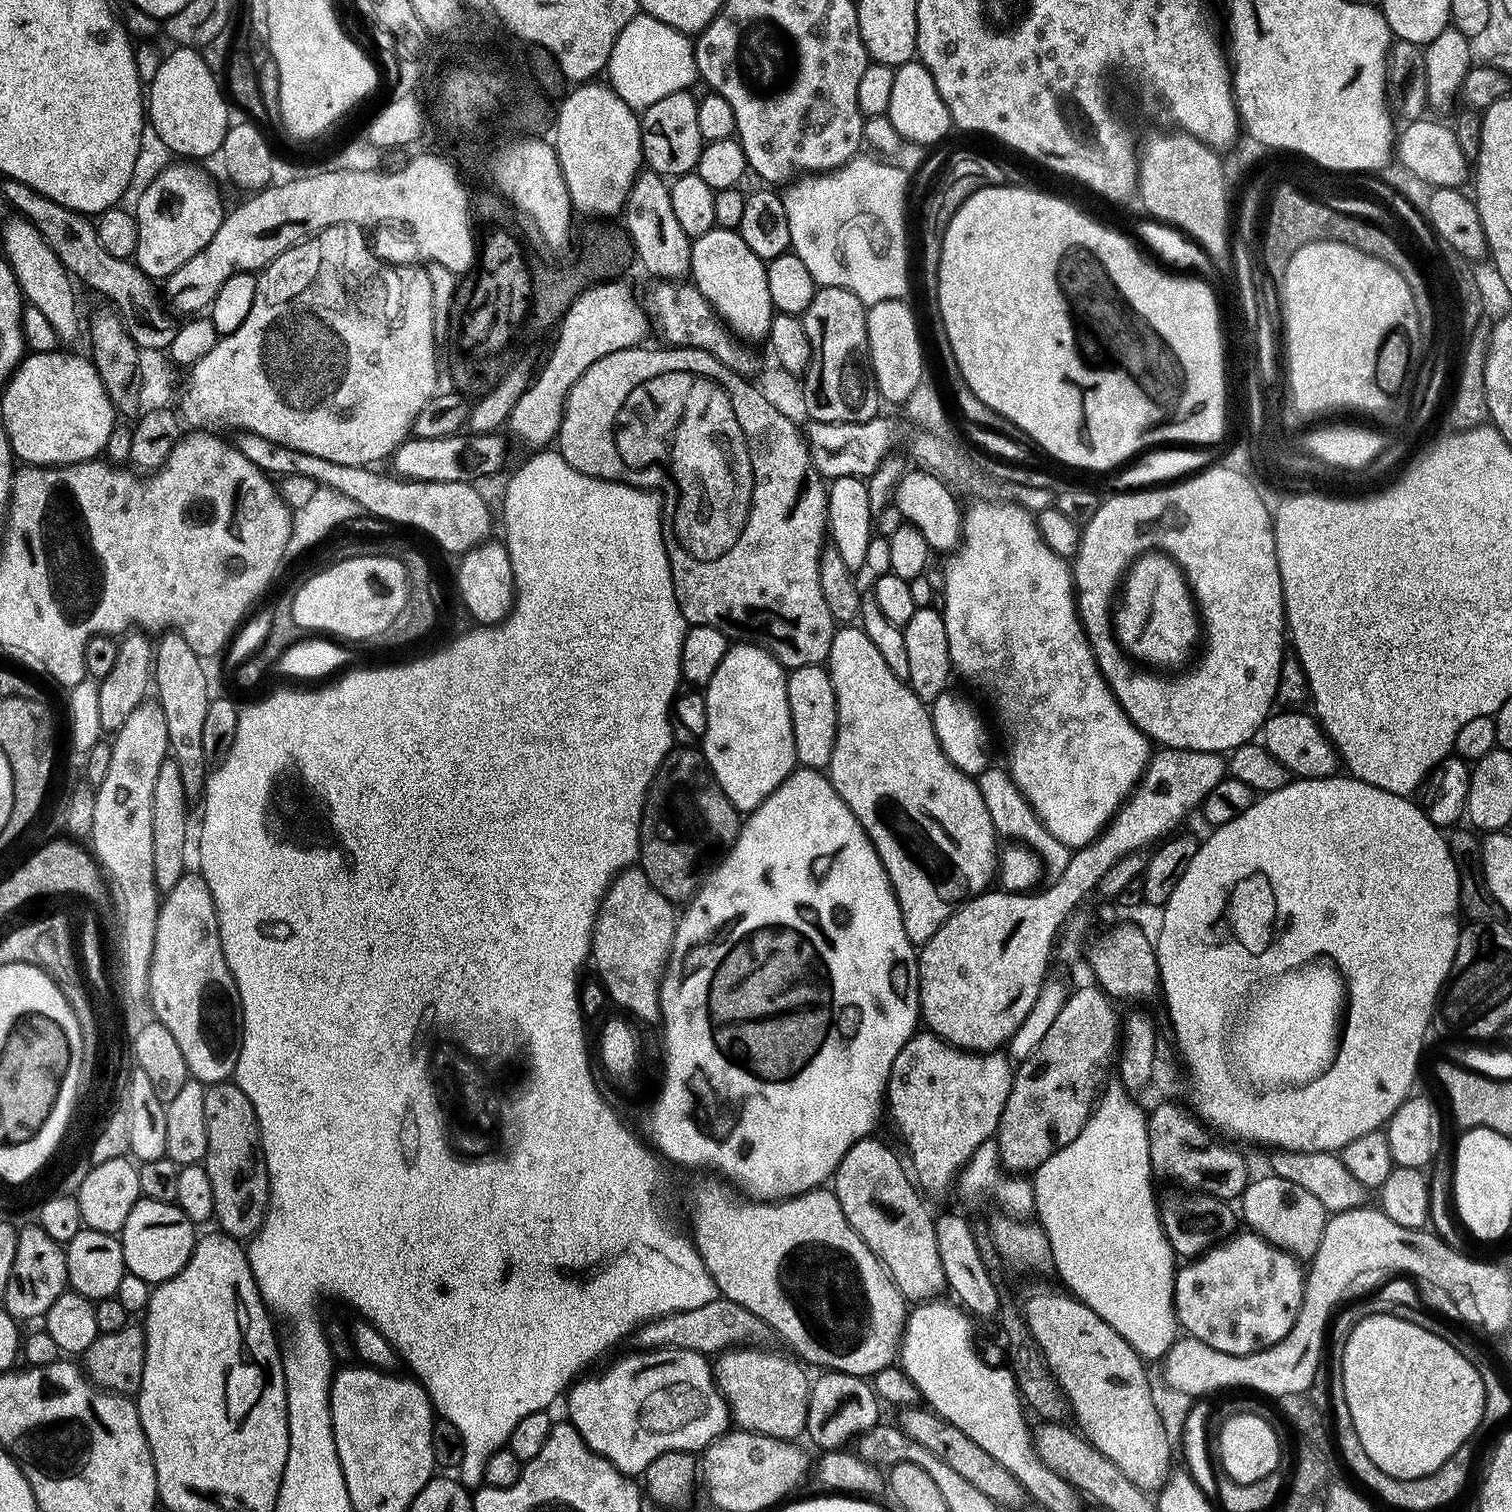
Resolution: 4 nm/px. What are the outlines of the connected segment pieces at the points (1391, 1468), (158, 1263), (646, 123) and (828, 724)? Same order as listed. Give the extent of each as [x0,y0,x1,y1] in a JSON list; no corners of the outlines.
[[1340,1316,1484,1480],[118,1198,198,1286],[640,91,705,178],[788,663,836,769]]

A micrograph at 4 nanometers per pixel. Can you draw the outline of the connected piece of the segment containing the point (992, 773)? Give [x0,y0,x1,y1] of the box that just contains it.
[977,766,1072,883]

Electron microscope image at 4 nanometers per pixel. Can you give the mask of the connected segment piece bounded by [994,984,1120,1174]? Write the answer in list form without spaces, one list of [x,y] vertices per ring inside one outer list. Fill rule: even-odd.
[[[1094,984],[1073,989],[1063,1004],[1042,1041],[1034,1048],[1012,1075],[1010,1094],[999,1116],[999,1126],[994,1137],[998,1145],[999,1163],[1012,1174],[1030,1174],[1042,1165],[1057,1150],[1070,1144],[1080,1134],[1085,1122],[1091,1116],[1103,1074],[1113,1065],[1120,1038],[1120,1016],[1111,997],[1105,995]]]

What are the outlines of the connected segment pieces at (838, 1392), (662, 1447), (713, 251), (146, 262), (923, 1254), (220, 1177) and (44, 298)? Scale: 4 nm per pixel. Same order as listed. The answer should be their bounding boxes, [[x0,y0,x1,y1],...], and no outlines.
[[806,1370,881,1450],[566,1348,730,1478],[690,226,774,341],[134,162,226,282],[834,1139,948,1301],[202,1082,268,1242],[2,216,80,343]]

